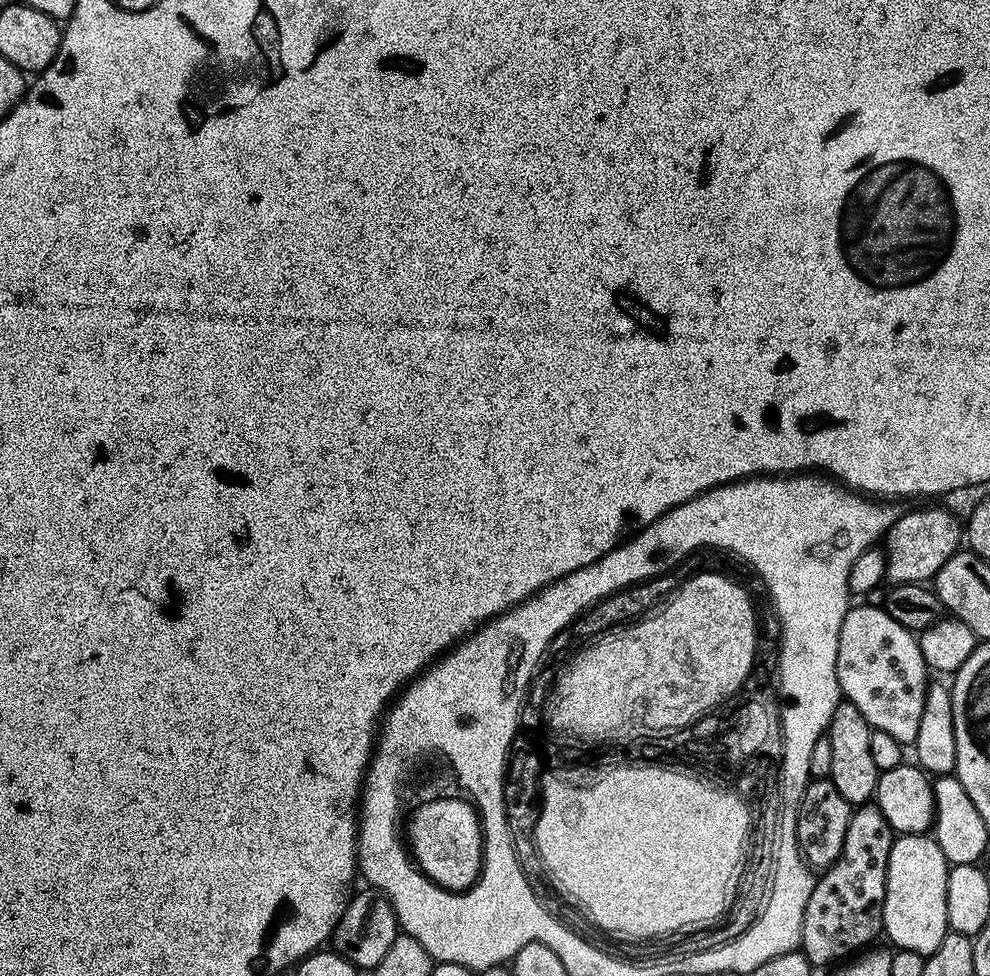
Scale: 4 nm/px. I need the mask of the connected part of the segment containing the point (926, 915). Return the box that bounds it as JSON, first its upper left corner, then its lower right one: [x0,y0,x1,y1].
[874,762,950,958]

